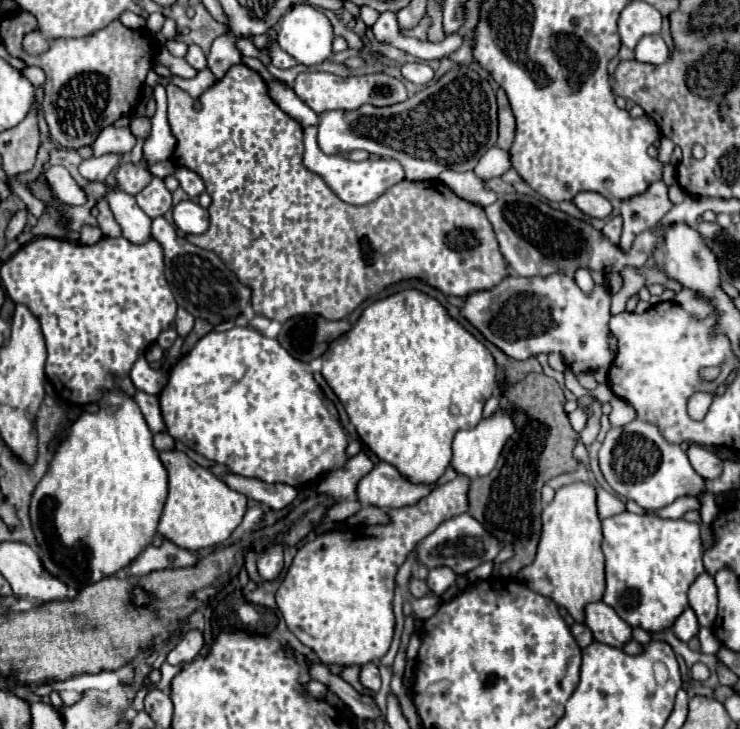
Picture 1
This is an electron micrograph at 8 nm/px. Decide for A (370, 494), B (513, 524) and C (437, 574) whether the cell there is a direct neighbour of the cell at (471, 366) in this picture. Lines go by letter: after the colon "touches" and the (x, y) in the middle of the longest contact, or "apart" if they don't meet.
A: touches (403, 475)
B: touches (496, 382)
C: apart

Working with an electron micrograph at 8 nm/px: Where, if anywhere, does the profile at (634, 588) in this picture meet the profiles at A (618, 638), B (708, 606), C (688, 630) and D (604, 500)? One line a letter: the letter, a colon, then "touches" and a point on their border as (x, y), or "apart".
A: touches (617, 614)
B: touches (690, 585)
C: touches (679, 616)
D: touches (614, 515)

